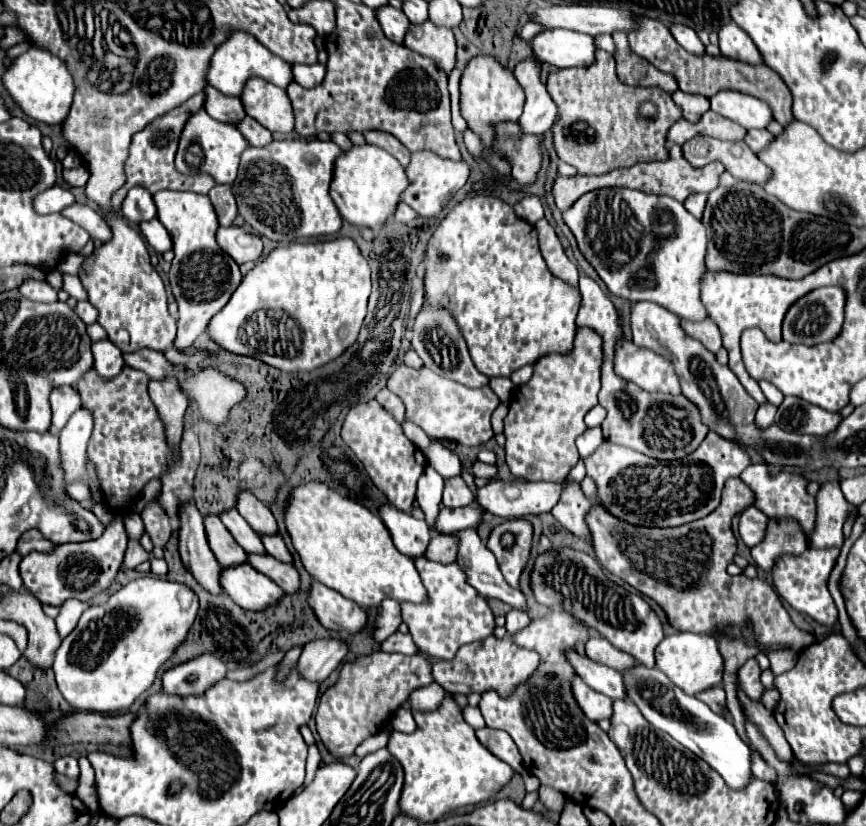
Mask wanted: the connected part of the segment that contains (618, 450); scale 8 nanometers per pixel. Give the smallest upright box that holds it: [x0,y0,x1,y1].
[584,432,750,528]

